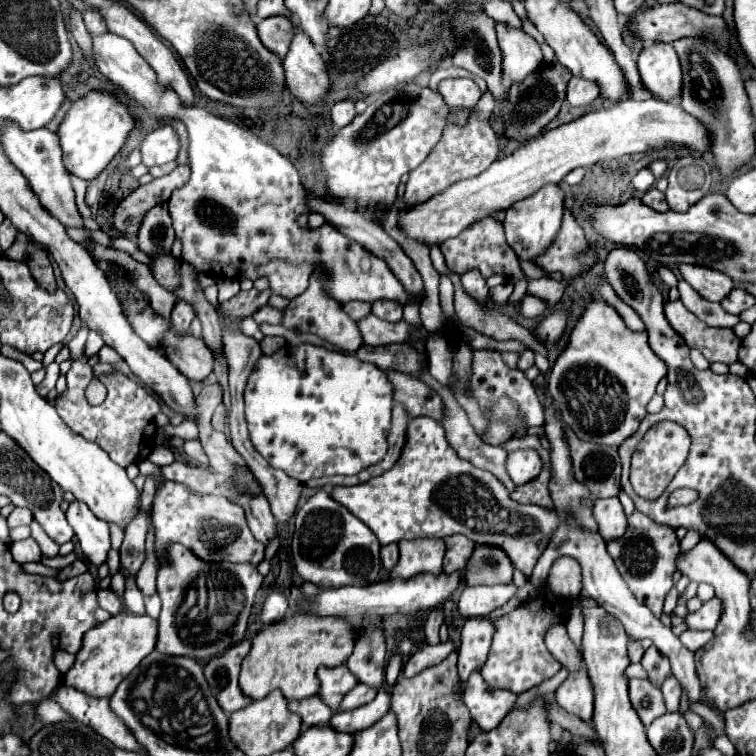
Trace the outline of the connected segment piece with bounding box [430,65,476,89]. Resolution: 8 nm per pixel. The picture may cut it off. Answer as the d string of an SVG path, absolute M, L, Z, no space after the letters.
M444 65L440 69L436 69L430 77L430 89L438 89L438 83L442 79L448 79L448 77L470 77L470 79L476 79L472 73L460 69L460 67L454 67L454 65Z

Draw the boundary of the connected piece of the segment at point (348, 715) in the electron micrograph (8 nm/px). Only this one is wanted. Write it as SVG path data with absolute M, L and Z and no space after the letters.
M382 689L378 697L362 707L356 707L352 711L338 711L330 717L328 725L340 733L356 733L360 729L366 729L376 719L380 719L390 709L390 695Z

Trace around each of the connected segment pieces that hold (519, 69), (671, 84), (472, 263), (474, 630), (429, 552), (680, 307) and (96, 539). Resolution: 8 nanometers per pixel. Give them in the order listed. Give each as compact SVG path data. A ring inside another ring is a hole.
M496 23L498 43L502 49L502 69L510 75L512 83L522 81L528 73L534 73L542 63L542 51L536 39L532 39L524 29L510 27L506 23Z
M652 43L644 47L638 55L638 71L644 87L652 95L664 101L680 97L682 69L670 43Z
M484 217L482 221L470 225L470 227L468 227L464 233L460 233L458 237L452 237L452 239L444 241L444 243L440 245L440 249L442 249L444 257L446 257L448 267L450 267L452 271L456 271L458 275L462 275L464 271L476 267L476 269L480 269L480 273L482 273L484 277L490 277L490 275L494 275L494 273L500 273L500 275L512 279L514 283L524 277L524 273L522 273L522 269L520 269L520 265L518 265L516 253L512 253L512 247L504 241L502 223L496 221L494 217Z
M486 615L472 617L466 621L458 649L458 675L462 681L468 679L472 669L480 669L484 657L488 655L494 633L496 633L496 625Z
M436 539L398 541L400 561L390 571L390 577L414 577L418 573L442 573L442 559L446 545Z
M666 301L666 319L684 337L688 347L700 349L700 353L710 361L732 365L738 361L738 349L742 339L736 337L732 329L708 327L694 313L690 313L682 301Z
M72 501L66 511L68 523L72 525L80 547L90 563L102 565L110 549L110 531L108 523L100 521L84 501Z

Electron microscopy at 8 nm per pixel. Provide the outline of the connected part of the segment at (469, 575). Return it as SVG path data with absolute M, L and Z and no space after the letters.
M478 545L476 551L472 553L472 559L468 561L468 569L464 569L464 581L466 585L506 585L512 583L512 571L514 565L508 561L508 555L502 549L488 547L488 545Z

